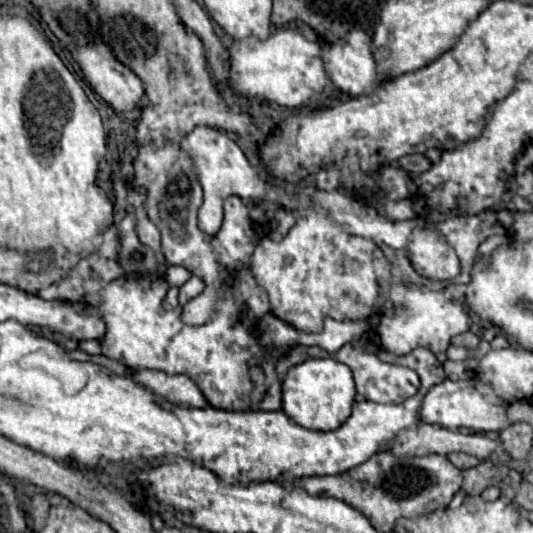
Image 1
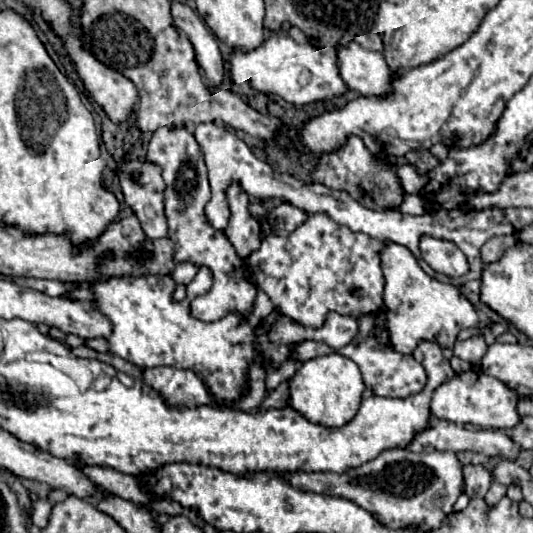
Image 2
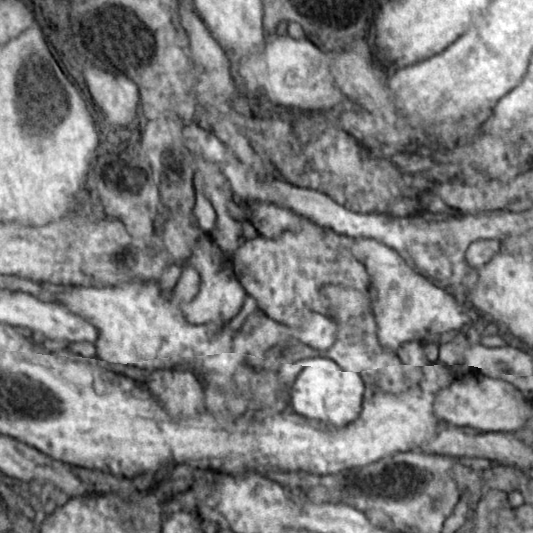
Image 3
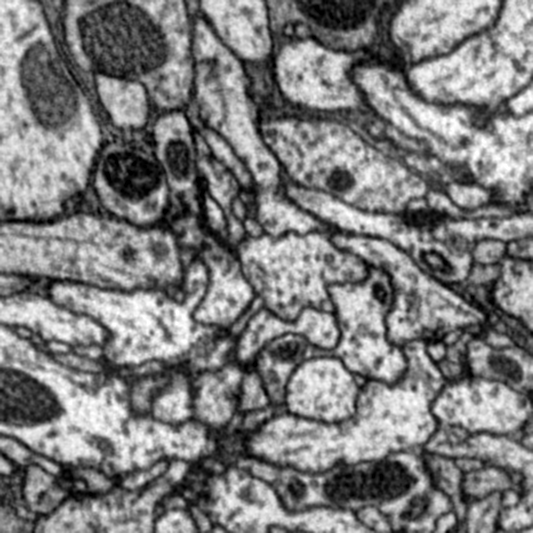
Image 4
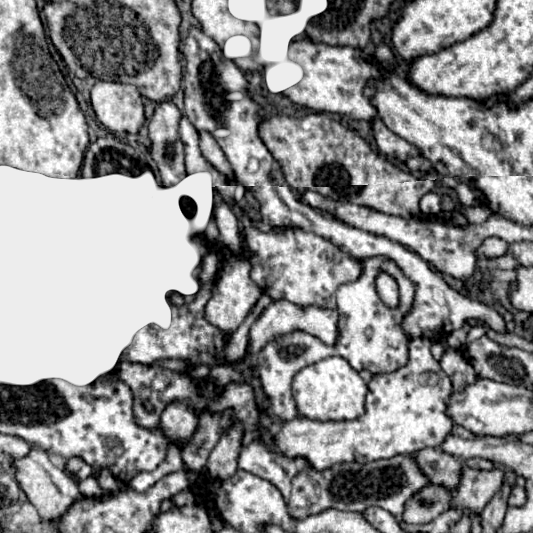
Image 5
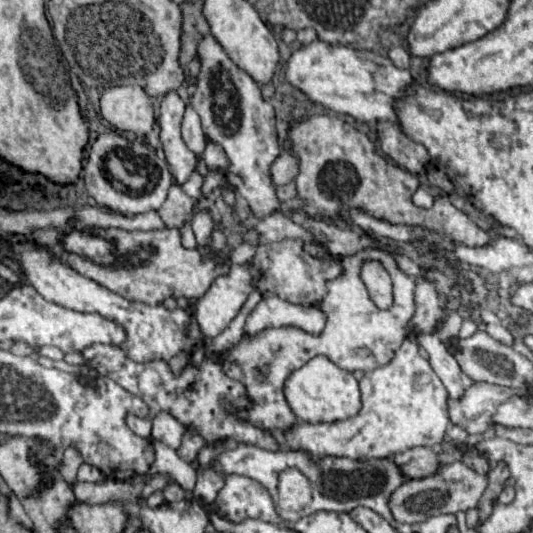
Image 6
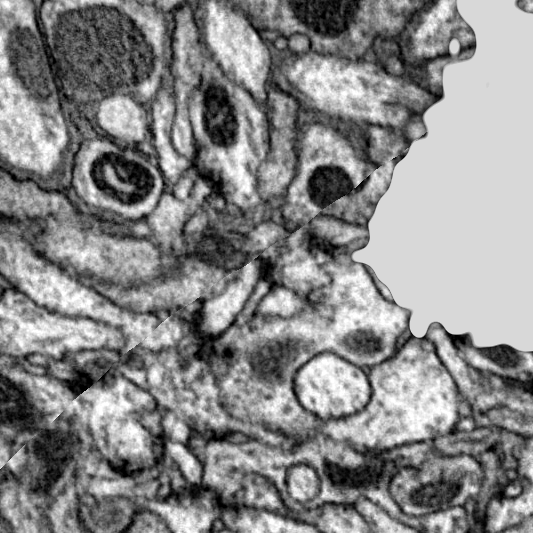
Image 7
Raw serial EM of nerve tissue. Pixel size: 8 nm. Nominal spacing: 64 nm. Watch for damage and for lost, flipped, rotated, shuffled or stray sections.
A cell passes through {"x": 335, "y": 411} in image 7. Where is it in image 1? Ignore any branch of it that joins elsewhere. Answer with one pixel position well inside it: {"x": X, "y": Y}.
{"x": 318, "y": 394}

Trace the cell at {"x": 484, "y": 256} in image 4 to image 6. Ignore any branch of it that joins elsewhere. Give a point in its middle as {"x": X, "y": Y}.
{"x": 338, "y": 168}

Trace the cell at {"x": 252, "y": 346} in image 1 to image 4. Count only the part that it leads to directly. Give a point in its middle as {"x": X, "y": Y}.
{"x": 145, "y": 326}

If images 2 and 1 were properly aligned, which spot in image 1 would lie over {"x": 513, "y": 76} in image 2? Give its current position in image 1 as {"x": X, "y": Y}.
{"x": 506, "y": 79}

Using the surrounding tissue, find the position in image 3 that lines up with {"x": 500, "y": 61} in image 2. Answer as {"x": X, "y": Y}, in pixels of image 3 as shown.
{"x": 486, "y": 64}

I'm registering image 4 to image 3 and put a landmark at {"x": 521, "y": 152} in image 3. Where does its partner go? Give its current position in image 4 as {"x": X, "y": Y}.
{"x": 528, "y": 152}

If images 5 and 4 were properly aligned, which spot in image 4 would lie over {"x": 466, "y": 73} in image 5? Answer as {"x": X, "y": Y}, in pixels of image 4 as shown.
{"x": 474, "y": 73}

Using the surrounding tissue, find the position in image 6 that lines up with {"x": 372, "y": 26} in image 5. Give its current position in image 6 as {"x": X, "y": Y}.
{"x": 380, "y": 26}

